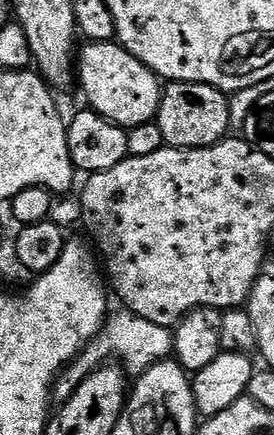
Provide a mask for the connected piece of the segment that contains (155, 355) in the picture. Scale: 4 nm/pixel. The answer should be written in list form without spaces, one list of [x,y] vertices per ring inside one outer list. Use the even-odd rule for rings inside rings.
[[[120,309],[120,312],[113,314],[111,318],[105,322],[103,329],[99,335],[84,348],[84,352],[79,355],[73,363],[61,374],[60,378],[54,384],[54,395],[57,400],[63,401],[76,392],[76,387],[81,383],[91,371],[97,367],[107,364],[111,355],[117,355],[119,366],[123,367],[129,376],[139,377],[144,374],[146,368],[151,367],[154,363],[161,363],[163,359],[169,358],[172,355],[172,331],[162,325],[154,325],[154,321],[146,321],[142,317],[132,314],[127,309]]]

